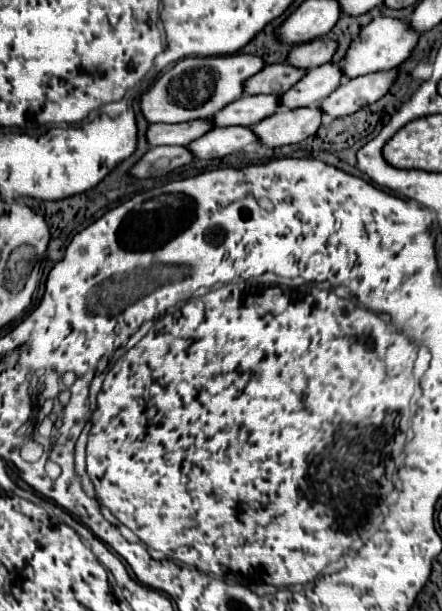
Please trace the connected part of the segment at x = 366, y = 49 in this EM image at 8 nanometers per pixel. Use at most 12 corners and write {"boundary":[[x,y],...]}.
{"boundary":[[373,18],[341,64],[347,78],[391,70],[415,50],[409,20]]}

